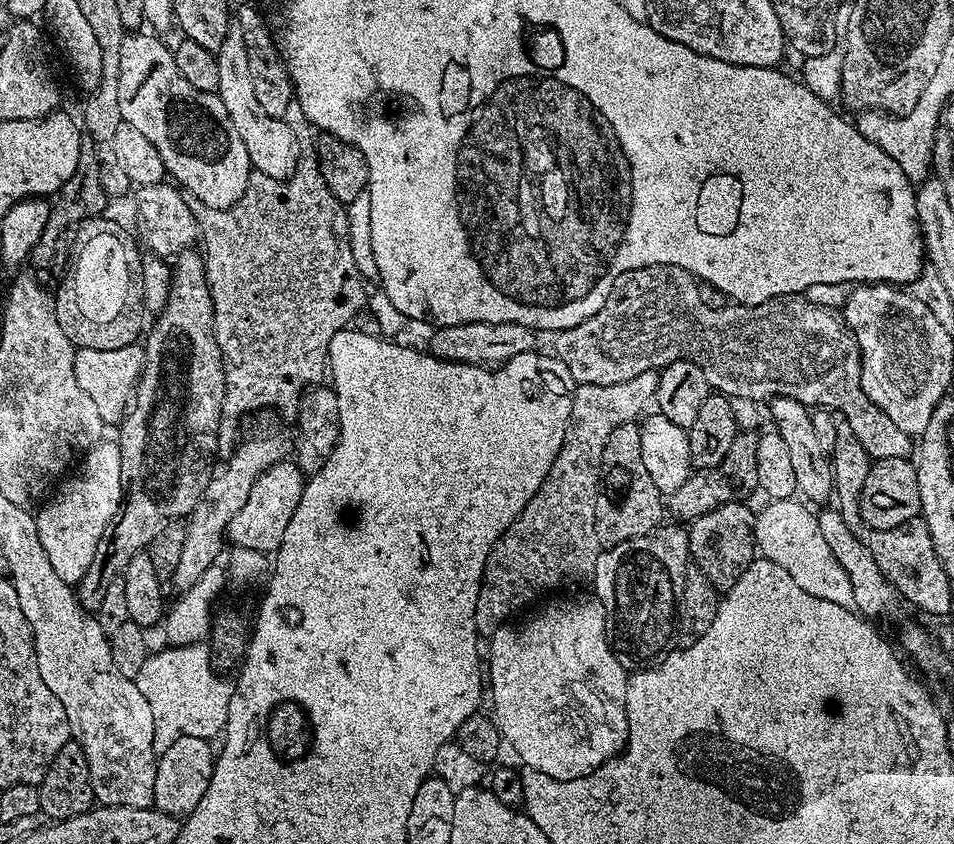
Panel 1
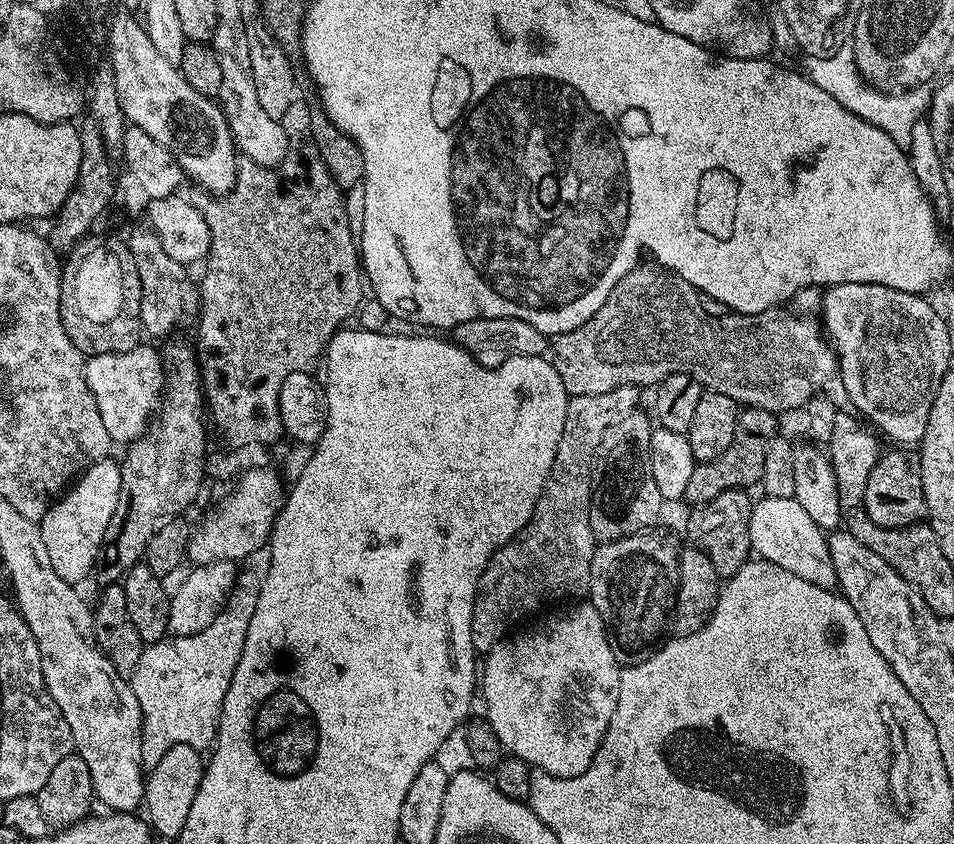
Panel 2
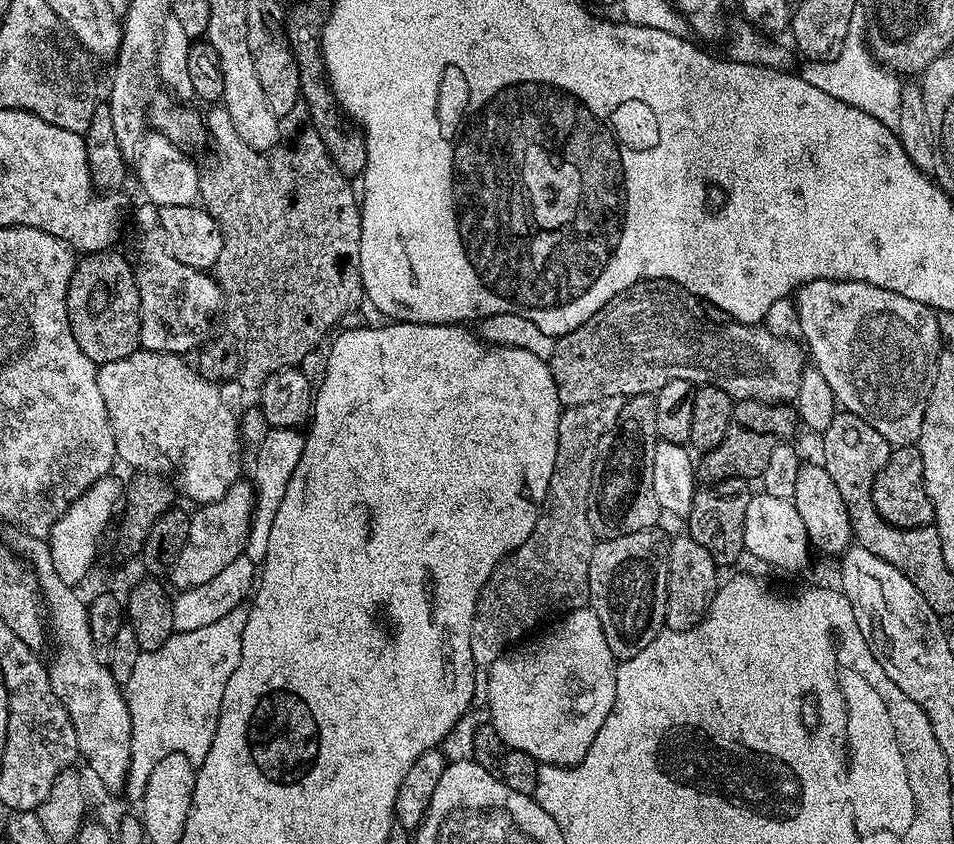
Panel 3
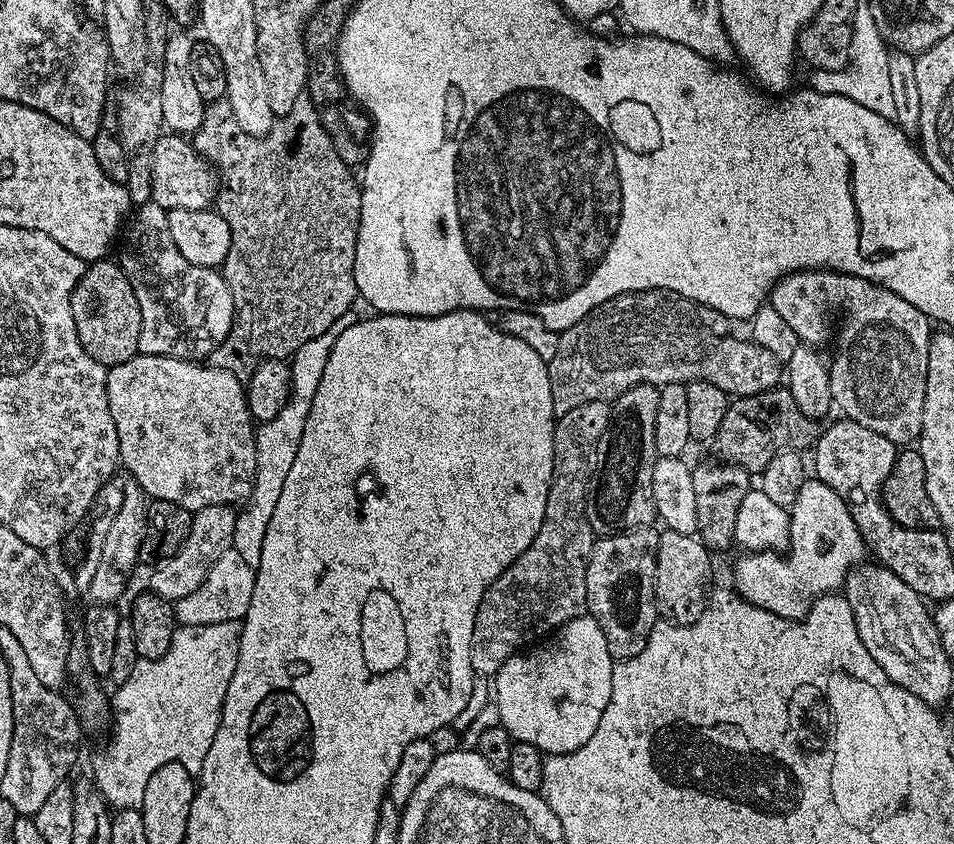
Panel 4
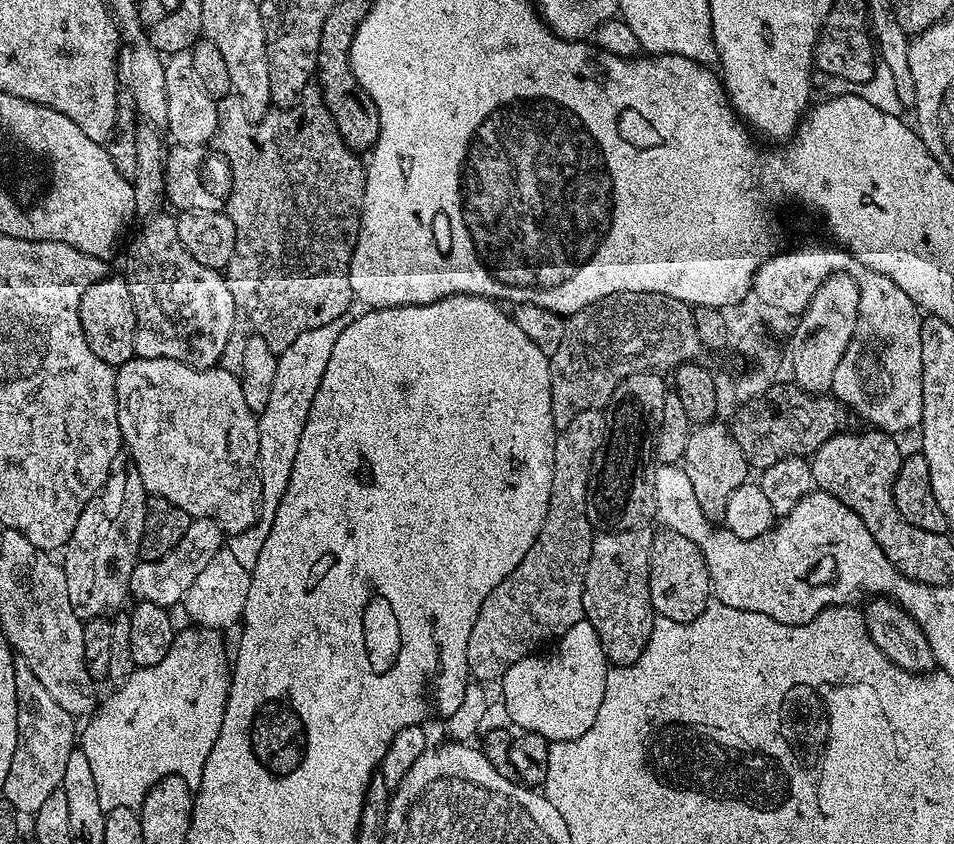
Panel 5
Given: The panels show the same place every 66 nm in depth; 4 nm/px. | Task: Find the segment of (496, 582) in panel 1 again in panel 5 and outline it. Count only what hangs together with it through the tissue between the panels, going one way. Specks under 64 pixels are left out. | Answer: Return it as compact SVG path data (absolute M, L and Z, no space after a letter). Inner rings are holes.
M591 408L582 410L570 422L570 426L559 429L554 446L554 466L552 467L552 489L550 490L550 506L546 514L546 522L530 550L526 550L526 558L518 562L518 566L482 602L478 610L478 618L470 630L470 638L466 646L466 662L468 671L480 680L499 681L522 658L533 655L539 644L555 642L567 634L570 626L584 619L582 594L584 593L584 579L592 553L594 529L586 514L586 498L588 497L588 483L590 470L597 452L604 446L608 436L609 417L601 409Z

